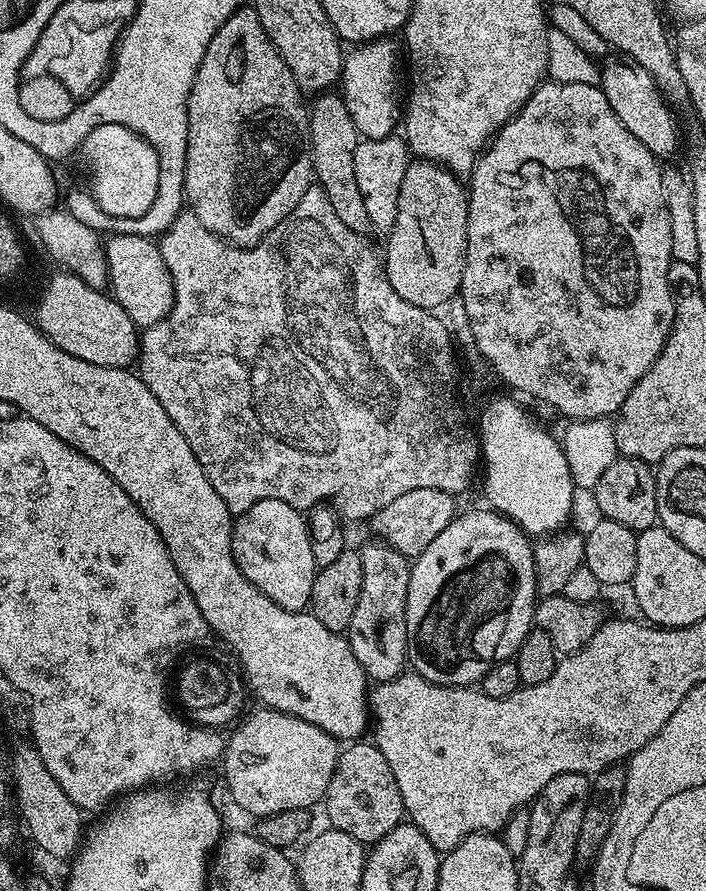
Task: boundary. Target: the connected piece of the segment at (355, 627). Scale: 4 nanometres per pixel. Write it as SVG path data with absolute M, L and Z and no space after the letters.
M371 543L359 549L362 558L362 594L358 598L358 606L354 606L354 618L350 618L346 639L369 681L383 682L401 675L406 668L406 594L412 570L409 557L389 544Z

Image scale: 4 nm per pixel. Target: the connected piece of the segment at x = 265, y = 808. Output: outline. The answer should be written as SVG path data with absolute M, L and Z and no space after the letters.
M257 707L253 716L248 716L236 728L236 733L227 737L224 745L222 765L224 780L228 783L228 792L232 800L252 818L273 816L282 810L311 809L312 804L319 805L330 786L330 778L336 769L336 763L342 751L341 745L326 730L294 718L285 712L276 712L270 707Z

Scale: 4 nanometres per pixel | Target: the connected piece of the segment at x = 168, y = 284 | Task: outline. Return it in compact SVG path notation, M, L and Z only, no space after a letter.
M109 235L104 254L108 257L110 295L120 303L122 310L126 310L126 314L130 314L134 323L146 329L165 320L174 302L174 286L170 270L166 262L162 262L159 243L146 236Z

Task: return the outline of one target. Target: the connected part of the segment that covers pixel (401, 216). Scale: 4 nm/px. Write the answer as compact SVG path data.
M413 159L408 165L405 176L402 178L402 190L398 190L398 218L394 218L392 231L387 233L388 249L382 252L382 263L384 273L388 275L390 286L394 286L394 291L398 293L398 298L410 302L410 306L418 306L429 310L440 310L447 300L456 300L460 291L462 274L464 273L464 263L466 262L466 250L468 249L468 194L461 177L456 173L448 171L443 164L433 164L431 160Z

